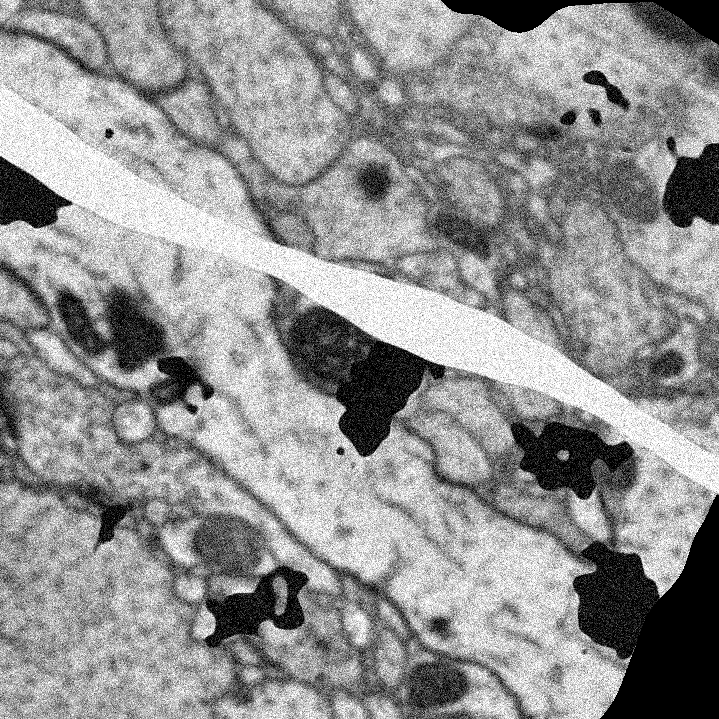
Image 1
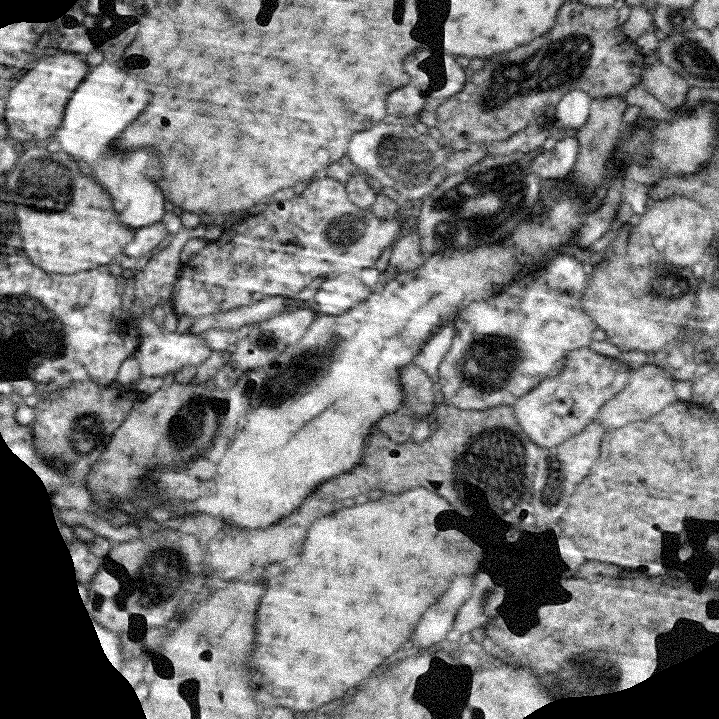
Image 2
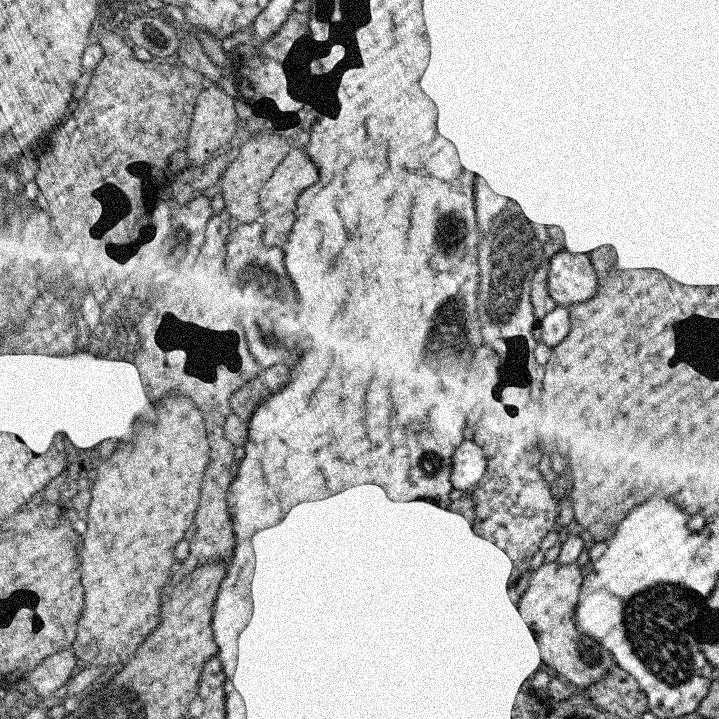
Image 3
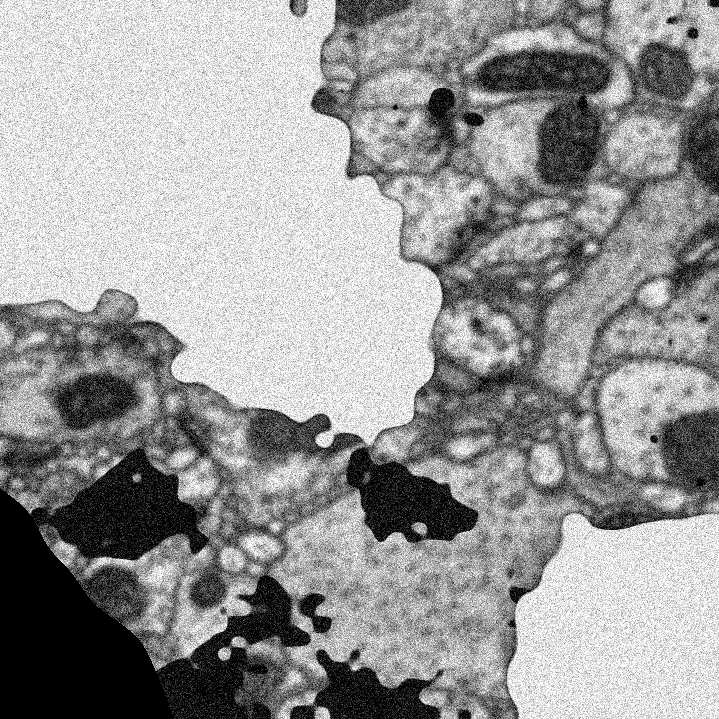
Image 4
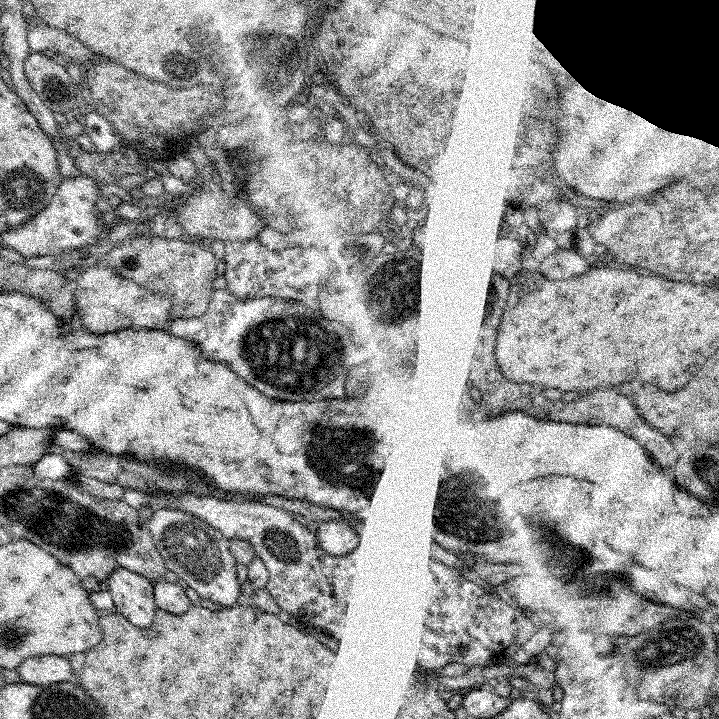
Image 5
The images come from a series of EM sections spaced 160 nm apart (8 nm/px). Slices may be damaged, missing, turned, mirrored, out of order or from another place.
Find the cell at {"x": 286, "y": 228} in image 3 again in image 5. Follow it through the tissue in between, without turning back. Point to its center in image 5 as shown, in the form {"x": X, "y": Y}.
{"x": 109, "y": 305}

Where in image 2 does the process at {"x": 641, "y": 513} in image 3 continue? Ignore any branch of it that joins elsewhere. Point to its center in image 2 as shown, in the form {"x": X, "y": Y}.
{"x": 106, "y": 99}

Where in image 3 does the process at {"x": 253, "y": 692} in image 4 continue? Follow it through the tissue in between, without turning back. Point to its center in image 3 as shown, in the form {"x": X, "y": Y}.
{"x": 548, "y": 623}

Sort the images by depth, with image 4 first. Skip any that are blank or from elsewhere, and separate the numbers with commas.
4, 2, 5, 1, 3

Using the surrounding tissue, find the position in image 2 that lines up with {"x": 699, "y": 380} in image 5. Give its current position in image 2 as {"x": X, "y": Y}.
{"x": 262, "y": 624}

